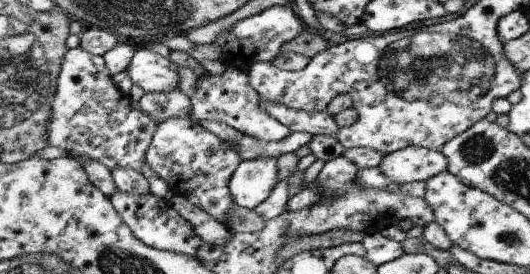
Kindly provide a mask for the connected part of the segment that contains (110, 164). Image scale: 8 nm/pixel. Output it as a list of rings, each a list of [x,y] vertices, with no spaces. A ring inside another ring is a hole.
[[[80,47],[66,51],[50,101],[50,120],[46,126],[48,147],[68,152],[68,158],[79,163],[96,160],[112,172],[116,168],[137,170],[148,180],[152,194],[169,201],[175,194],[144,162],[144,154],[152,144],[157,122],[144,111],[133,108],[130,95],[116,88],[112,77],[102,56],[90,54]]]

